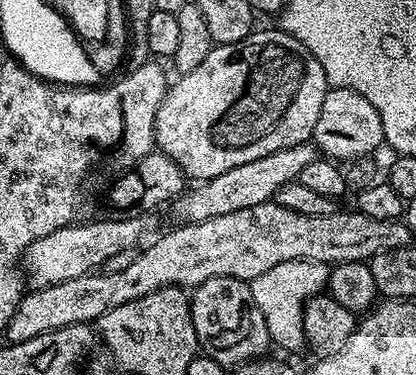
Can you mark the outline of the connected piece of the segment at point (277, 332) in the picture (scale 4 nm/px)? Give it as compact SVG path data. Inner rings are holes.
M291 261L278 263L266 275L258 275L252 282L252 294L258 311L262 311L262 319L266 319L268 336L273 346L281 345L284 349L305 348L302 315L304 303L311 297L325 292L330 269L323 261Z

